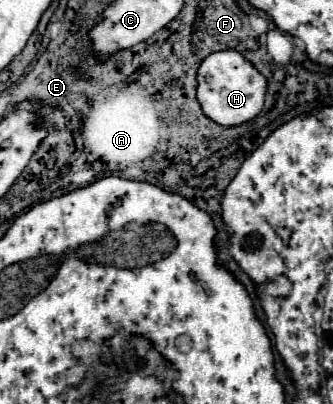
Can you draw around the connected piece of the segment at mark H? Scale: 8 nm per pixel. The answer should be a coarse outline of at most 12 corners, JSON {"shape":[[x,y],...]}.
{"shape":[[234,49],[198,69],[204,115],[232,127],[264,107],[266,77]]}

